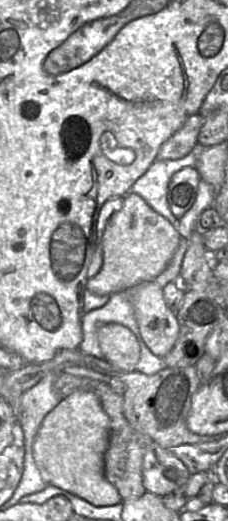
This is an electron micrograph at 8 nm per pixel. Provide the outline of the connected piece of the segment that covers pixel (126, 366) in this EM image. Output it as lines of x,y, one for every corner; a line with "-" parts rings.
102,323
97,338
104,359
123,372
132,372
140,358
139,342
133,332
118,323

